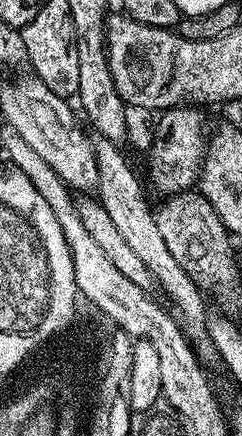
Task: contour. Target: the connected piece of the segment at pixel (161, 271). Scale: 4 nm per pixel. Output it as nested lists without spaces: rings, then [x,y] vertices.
[[[98,135],[93,138],[92,144],[94,158],[98,164],[96,193],[108,211],[108,216],[112,218],[112,223],[116,223],[116,228],[120,230],[120,236],[128,242],[128,247],[132,247],[132,251],[136,251],[137,257],[144,259],[144,264],[148,266],[148,271],[152,271],[155,282],[160,289],[162,285],[163,291],[170,296],[171,303],[178,308],[178,311],[176,310],[177,320],[182,326],[182,332],[194,346],[198,360],[203,363],[217,362],[219,360],[218,348],[210,338],[208,316],[206,317],[207,298],[198,288],[198,284],[190,278],[188,271],[184,271],[184,267],[180,267],[180,263],[176,263],[172,251],[168,251],[168,243],[164,243],[164,239],[160,235],[160,227],[156,227],[154,209],[146,202],[147,190],[144,185],[144,190],[142,190],[141,183],[138,182],[133,169],[126,162],[115,142]]]

